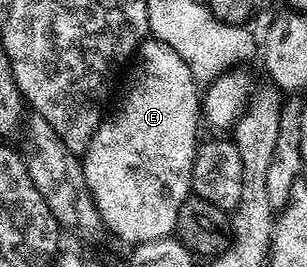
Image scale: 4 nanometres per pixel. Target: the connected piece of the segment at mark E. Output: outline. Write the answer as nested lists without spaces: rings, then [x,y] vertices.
[[[153,37],[147,38],[136,52],[138,64],[134,80],[114,112],[99,123],[85,155],[81,156],[84,177],[98,207],[105,228],[119,235],[129,245],[164,239],[175,234],[177,213],[186,198],[192,194],[194,156],[199,146],[200,87],[188,65],[168,44]]]

